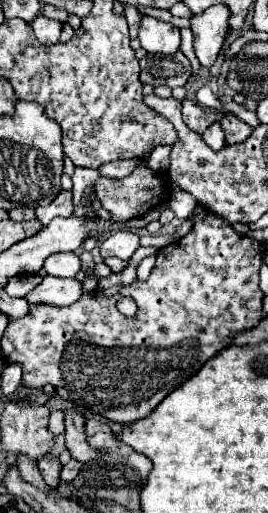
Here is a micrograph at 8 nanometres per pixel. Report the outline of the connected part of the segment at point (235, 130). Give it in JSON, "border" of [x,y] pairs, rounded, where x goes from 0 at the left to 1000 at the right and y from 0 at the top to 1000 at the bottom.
{"border":[[[836,224],[836,232],[828,232],[821,240],[828,240],[828,251],[836,251],[836,259],[843,259],[843,279],[851,279],[851,283],[903,279],[903,275],[918,275],[918,267],[940,259],[940,248],[918,244],[910,236],[896,236],[896,232],[873,228],[873,224]]]}

